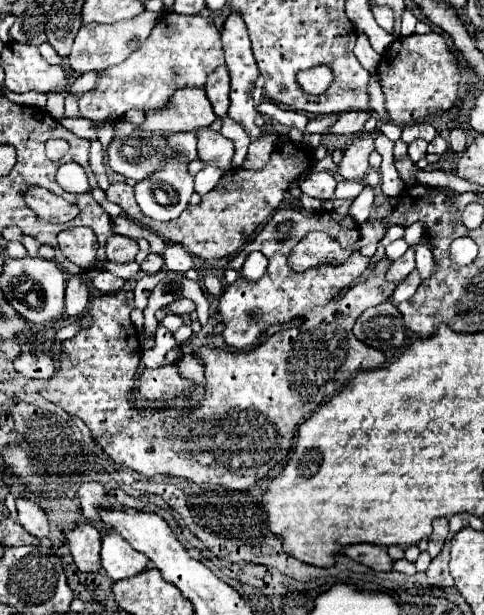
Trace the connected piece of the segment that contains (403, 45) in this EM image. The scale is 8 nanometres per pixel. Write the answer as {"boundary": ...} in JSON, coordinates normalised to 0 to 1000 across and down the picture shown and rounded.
{"boundary":[[[901,52],[876,59],[851,55],[814,65],[789,91],[781,124],[789,150],[798,156],[798,176],[806,182],[806,195],[818,198],[822,205],[864,198],[884,185],[930,179],[938,172],[950,133],[942,91],[930,85],[921,65]]]}

